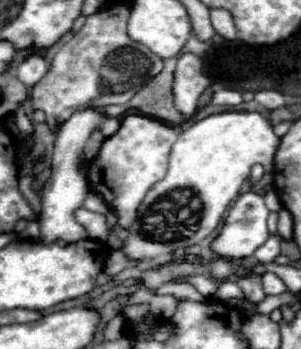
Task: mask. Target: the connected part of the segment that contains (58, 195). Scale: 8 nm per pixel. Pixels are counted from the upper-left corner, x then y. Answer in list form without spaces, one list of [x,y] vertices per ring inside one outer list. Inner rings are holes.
[[[94,107],[76,111],[66,123],[60,125],[56,131],[56,141],[54,141],[54,153],[52,153],[52,177],[44,185],[42,193],[42,213],[40,213],[40,239],[42,243],[54,243],[54,241],[64,241],[64,243],[74,243],[88,239],[86,229],[74,219],[74,209],[82,205],[82,201],[88,195],[88,181],[86,177],[78,171],[78,163],[82,157],[84,143],[94,131],[102,131],[102,135],[110,137],[120,125],[120,119],[106,115],[104,111],[98,111]]]

